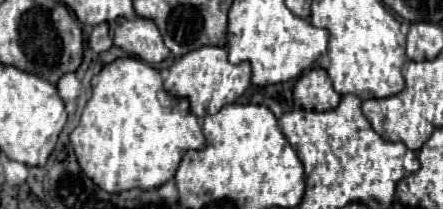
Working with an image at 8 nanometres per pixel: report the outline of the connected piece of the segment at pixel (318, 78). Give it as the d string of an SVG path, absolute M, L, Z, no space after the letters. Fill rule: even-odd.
M312 68L294 86L294 102L304 110L334 110L340 102L340 94L332 88L332 80L326 70Z

